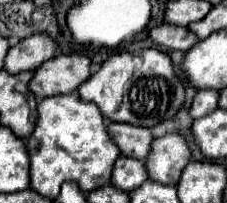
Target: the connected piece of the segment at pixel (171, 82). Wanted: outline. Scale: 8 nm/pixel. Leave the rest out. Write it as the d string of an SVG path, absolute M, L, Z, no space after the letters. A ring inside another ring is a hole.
M143 49L133 53L115 53L111 55L97 73L93 73L77 93L83 101L95 103L105 121L131 123L141 127L153 127L159 121L171 119L185 99L185 79L181 81L171 67L171 59L159 49Z

